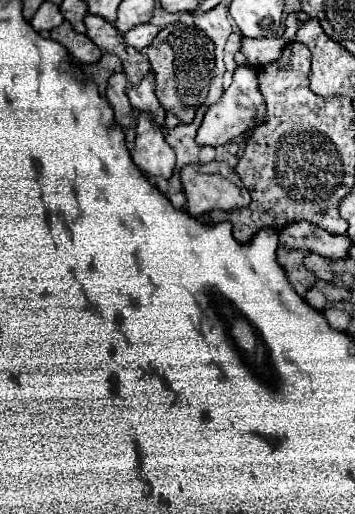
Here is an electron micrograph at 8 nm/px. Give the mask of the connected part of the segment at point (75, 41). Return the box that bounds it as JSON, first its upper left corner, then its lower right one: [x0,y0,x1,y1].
[50,21,102,65]

